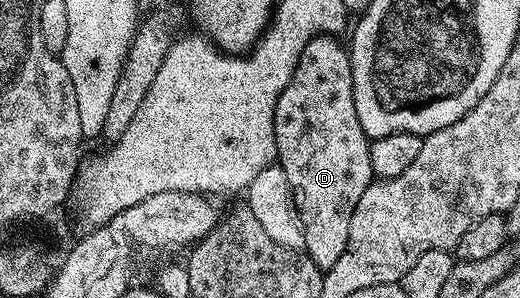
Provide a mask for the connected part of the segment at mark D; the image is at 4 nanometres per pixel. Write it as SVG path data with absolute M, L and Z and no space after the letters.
M317 36L303 50L286 89L278 98L273 114L274 138L277 147L276 163L291 182L291 194L301 220L305 239L304 253L322 270L335 266L343 250L347 250L347 229L351 214L363 198L363 190L374 183L371 170L371 137L359 126L353 97L353 61L337 36Z

